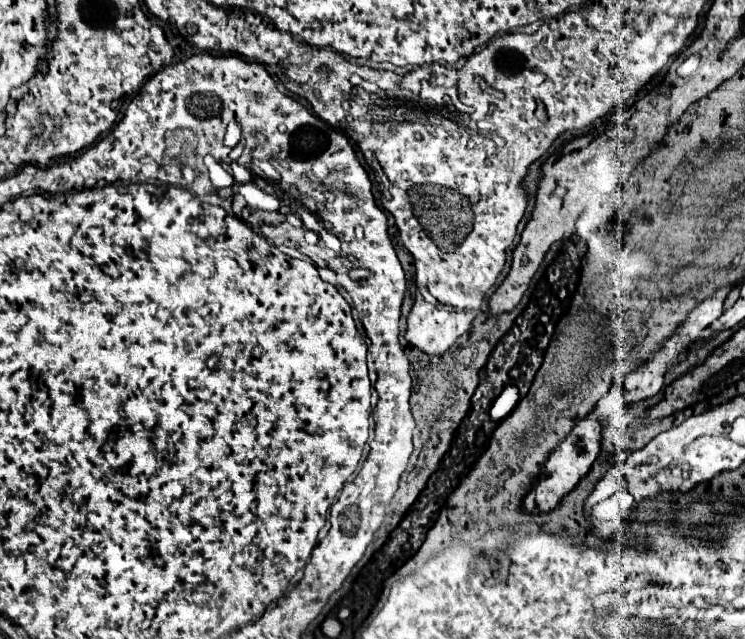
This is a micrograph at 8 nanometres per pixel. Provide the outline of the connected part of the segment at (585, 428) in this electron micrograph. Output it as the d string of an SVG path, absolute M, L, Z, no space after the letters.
M594 410L586 420L582 420L568 436L566 440L548 456L546 464L544 464L544 474L546 478L540 480L534 490L528 492L526 500L524 500L524 510L526 512L548 512L550 508L556 508L556 504L560 504L560 498L564 494L568 494L582 476L586 476L586 472L590 470L592 462L596 460L598 452L600 452L600 430L602 430L602 414L598 410Z

